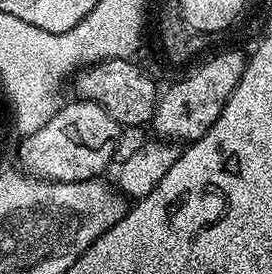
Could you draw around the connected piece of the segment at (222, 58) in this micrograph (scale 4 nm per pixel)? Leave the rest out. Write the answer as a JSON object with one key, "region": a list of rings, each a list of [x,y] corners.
{"region":[[[226,50],[215,58],[207,60],[203,66],[198,66],[187,78],[174,82],[166,91],[161,91],[154,109],[152,126],[159,130],[161,137],[166,140],[183,138],[183,143],[189,144],[196,138],[202,138],[208,128],[224,112],[236,84],[240,84],[240,76],[244,72],[247,55],[238,50]]]}

